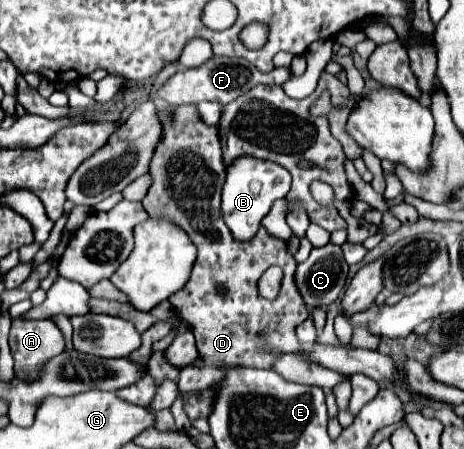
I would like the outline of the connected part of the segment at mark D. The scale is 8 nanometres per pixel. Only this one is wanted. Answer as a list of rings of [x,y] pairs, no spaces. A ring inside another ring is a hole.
[[[193,104],[187,106],[175,106],[171,112],[159,112],[159,120],[167,126],[167,136],[159,138],[159,144],[153,152],[153,160],[149,166],[151,174],[151,188],[143,200],[143,208],[151,218],[167,218],[175,226],[183,228],[191,242],[197,246],[197,260],[191,272],[189,282],[175,294],[169,296],[169,302],[175,306],[181,320],[189,324],[189,328],[195,334],[197,350],[201,354],[201,360],[195,366],[181,370],[181,392],[191,390],[203,390],[209,388],[213,382],[221,380],[225,376],[227,366],[249,366],[249,368],[271,368],[275,356],[285,352],[301,350],[301,344],[295,336],[295,326],[303,322],[309,316],[307,306],[303,304],[303,298],[299,296],[299,288],[295,284],[295,258],[287,252],[287,242],[279,238],[271,238],[263,228],[257,232],[257,236],[249,242],[237,242],[229,228],[223,222],[221,214],[221,188],[225,184],[225,164],[221,156],[221,142],[219,142],[219,130],[217,126],[209,126],[199,118],[199,112]],[[279,264],[283,268],[283,286],[279,292],[279,298],[275,302],[265,300],[259,296],[257,282],[263,276],[263,272]],[[227,288],[227,294],[221,296],[217,290]],[[257,332],[265,332],[265,342],[257,340]]]

